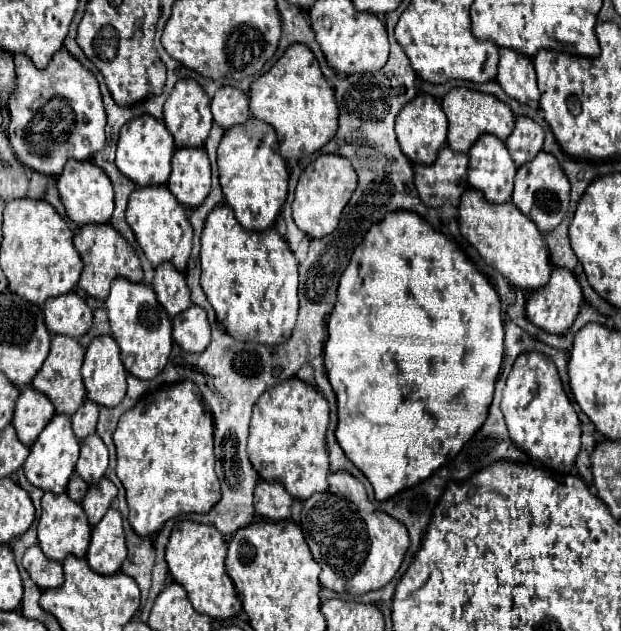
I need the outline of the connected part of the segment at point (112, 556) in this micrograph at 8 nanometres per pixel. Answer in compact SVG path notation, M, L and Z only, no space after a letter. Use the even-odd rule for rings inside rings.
M110 509L104 519L92 529L92 541L86 555L88 565L102 575L114 575L126 559L126 537L122 527L122 515L118 509Z

